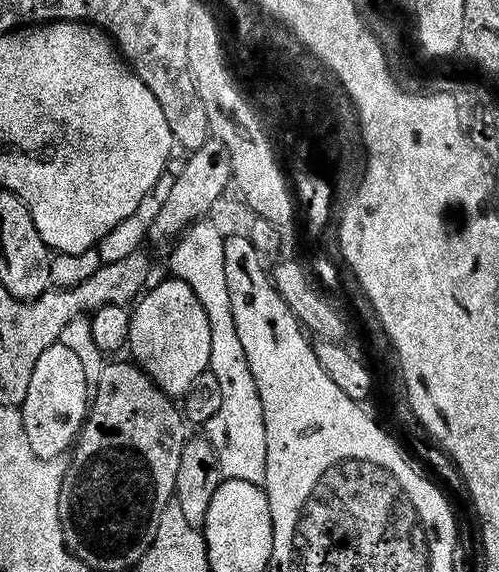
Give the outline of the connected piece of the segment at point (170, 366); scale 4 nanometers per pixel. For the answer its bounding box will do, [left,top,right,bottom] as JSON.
[127,277,212,400]

